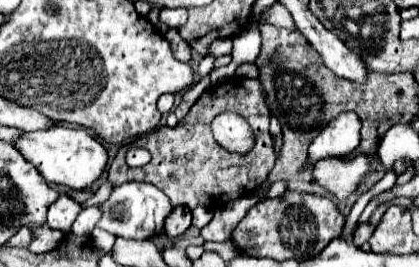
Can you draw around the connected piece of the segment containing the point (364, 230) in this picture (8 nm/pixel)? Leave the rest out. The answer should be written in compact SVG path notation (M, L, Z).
M368 223L358 225L358 229L356 229L356 237L354 237L354 245L356 245L356 247L362 247L362 245L370 239L372 231L374 231L374 227L370 227Z

